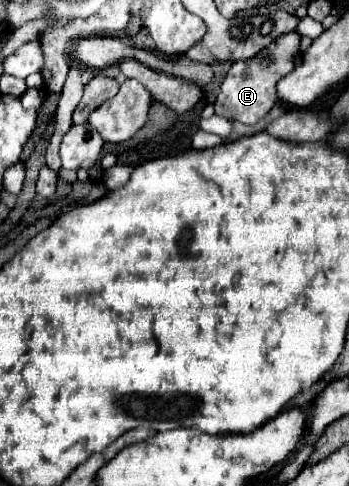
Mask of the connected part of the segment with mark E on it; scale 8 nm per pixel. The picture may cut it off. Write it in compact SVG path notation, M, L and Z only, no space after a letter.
M287 33L281 35L279 39L275 39L267 51L261 51L259 55L255 55L255 59L247 59L243 63L233 63L223 85L221 91L217 95L215 101L215 113L227 117L229 121L241 121L247 125L257 123L259 119L263 119L271 107L277 103L277 83L281 77L285 77L287 73L293 71L295 63L293 63L293 55L299 51L299 35L297 33Z

